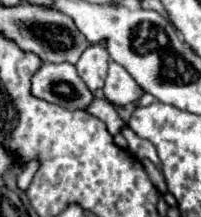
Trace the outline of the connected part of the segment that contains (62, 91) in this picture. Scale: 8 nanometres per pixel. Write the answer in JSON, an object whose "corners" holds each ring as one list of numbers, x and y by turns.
{"corners":[[68,62,42,64,32,76,32,94,70,110,82,110,92,102,92,92,78,76,76,66]]}

